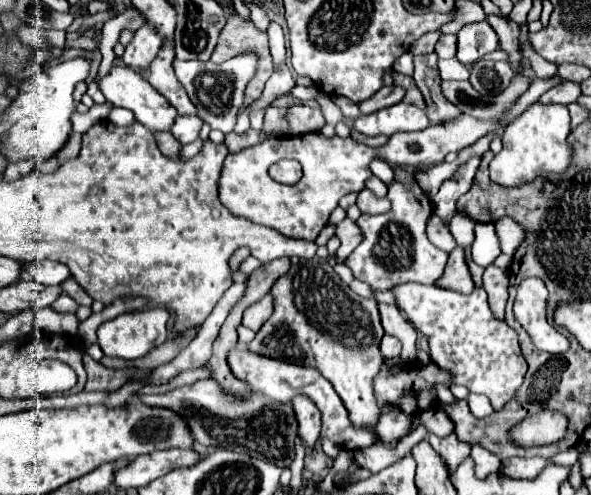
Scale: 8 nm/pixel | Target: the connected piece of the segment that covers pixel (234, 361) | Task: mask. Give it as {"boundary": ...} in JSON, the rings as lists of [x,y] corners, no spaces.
{"boundary":[[[247,348],[231,350],[231,354],[227,354],[227,362],[231,366],[231,372],[235,372],[237,378],[243,378],[243,382],[247,382],[253,392],[259,392],[275,402],[287,404],[297,394],[309,396],[321,410],[321,422],[323,422],[321,436],[329,438],[339,448],[353,452],[353,450],[369,448],[373,444],[371,430],[359,430],[359,426],[351,426],[351,420],[347,418],[347,408],[343,406],[343,402],[333,390],[333,386],[323,378],[323,374],[319,374],[319,370],[307,368],[307,366],[295,366],[289,362],[279,362],[275,358],[263,358],[261,354],[251,354],[251,350],[247,350]]]}

